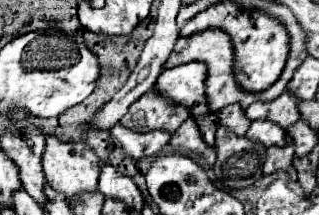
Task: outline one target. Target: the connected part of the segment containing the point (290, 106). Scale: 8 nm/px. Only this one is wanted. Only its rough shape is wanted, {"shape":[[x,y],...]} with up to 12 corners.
{"shape":[[282,92],[270,102],[252,102],[250,120],[270,118],[282,128],[300,120],[298,100]]}

